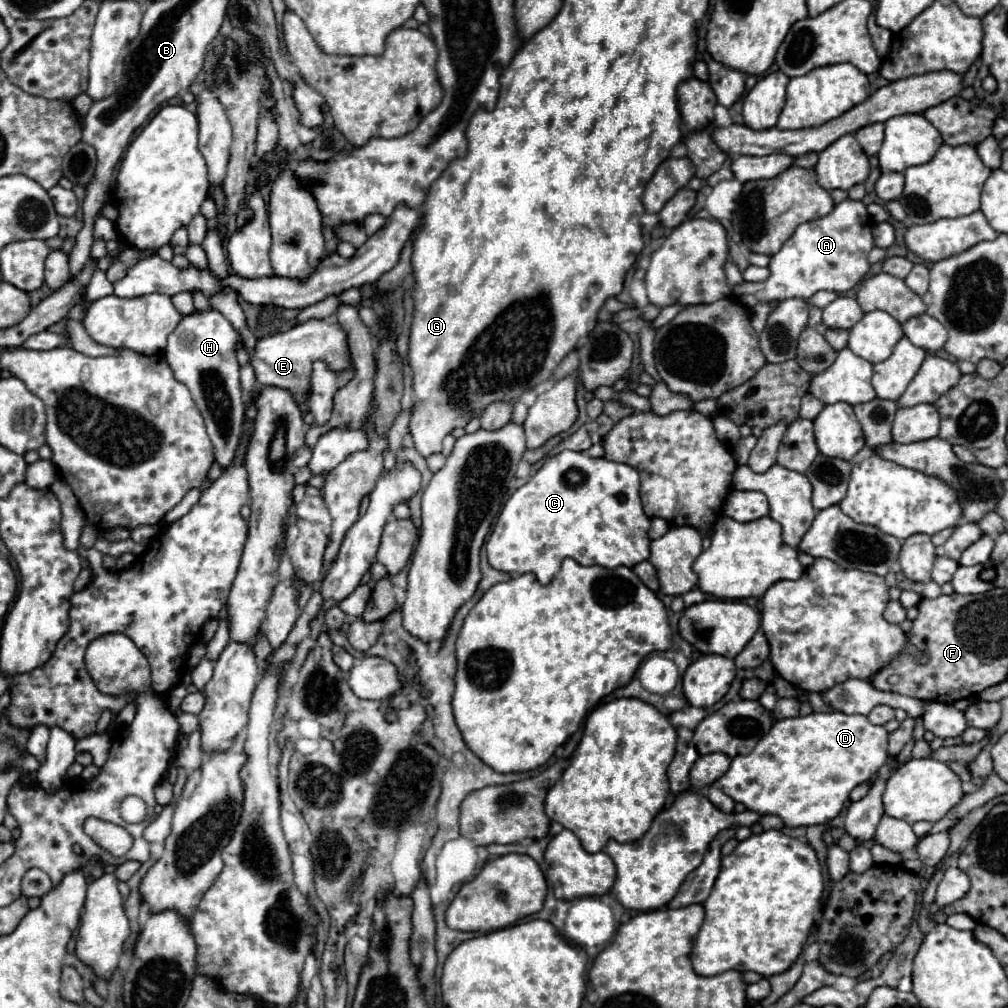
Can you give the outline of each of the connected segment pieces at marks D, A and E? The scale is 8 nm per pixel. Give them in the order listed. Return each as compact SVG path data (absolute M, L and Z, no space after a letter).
M830 711L780 719L772 725L770 733L758 741L750 755L736 755L732 759L730 769L718 779L718 785L728 797L746 805L746 809L760 815L780 815L788 827L824 825L840 813L850 791L868 781L888 761L886 747L888 731L882 729L882 725L872 725L864 715Z
M844 199L826 217L802 223L782 249L770 257L770 277L760 283L742 283L732 287L734 295L752 293L758 301L774 299L810 299L816 291L848 291L858 285L870 269L868 253L874 247L872 219L862 201Z
M310 319L306 323L296 325L294 329L286 331L286 333L258 339L256 349L250 353L250 357L252 357L258 385L286 389L286 391L290 391L290 395L294 397L296 403L308 401L310 375L312 375L314 361L324 361L328 365L328 369L334 373L350 369L348 335L338 321L330 323L326 319Z

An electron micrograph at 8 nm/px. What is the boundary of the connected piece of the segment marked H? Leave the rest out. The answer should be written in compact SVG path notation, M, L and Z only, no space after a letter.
M216 309L194 311L190 315L184 315L182 321L178 323L178 327L170 333L168 345L166 345L166 351L164 351L164 357L166 357L174 377L178 381L182 381L194 397L194 401L196 401L196 405L198 405L198 409L204 417L208 435L214 443L214 457L222 467L228 467L230 461L234 459L238 439L240 439L240 423L244 421L244 403L242 403L242 387L240 387L240 363L236 359L238 341L240 341L238 331L230 325L230 321L220 311L216 311Z

